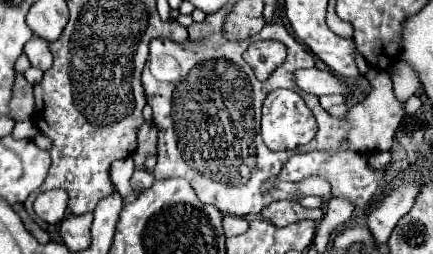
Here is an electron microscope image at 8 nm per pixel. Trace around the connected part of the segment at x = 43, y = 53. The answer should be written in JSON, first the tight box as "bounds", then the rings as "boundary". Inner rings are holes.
{"bounds":[25,35,53,71],"boundary":[[[37,35],[29,39],[29,43],[25,45],[25,53],[27,53],[31,65],[39,67],[41,71],[47,71],[53,65],[53,55],[49,51],[49,43]]]}

